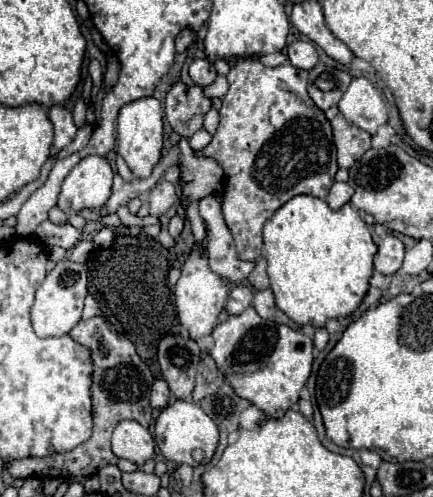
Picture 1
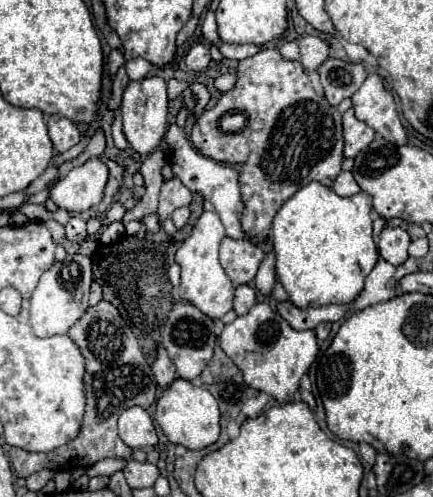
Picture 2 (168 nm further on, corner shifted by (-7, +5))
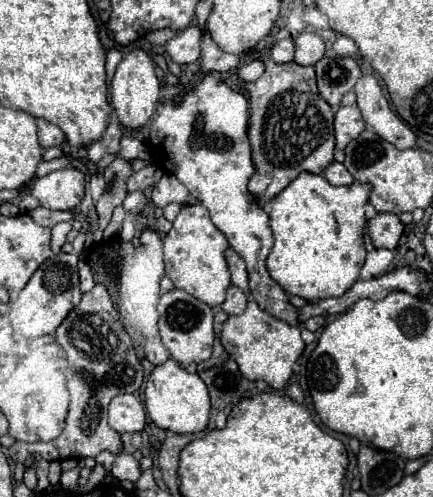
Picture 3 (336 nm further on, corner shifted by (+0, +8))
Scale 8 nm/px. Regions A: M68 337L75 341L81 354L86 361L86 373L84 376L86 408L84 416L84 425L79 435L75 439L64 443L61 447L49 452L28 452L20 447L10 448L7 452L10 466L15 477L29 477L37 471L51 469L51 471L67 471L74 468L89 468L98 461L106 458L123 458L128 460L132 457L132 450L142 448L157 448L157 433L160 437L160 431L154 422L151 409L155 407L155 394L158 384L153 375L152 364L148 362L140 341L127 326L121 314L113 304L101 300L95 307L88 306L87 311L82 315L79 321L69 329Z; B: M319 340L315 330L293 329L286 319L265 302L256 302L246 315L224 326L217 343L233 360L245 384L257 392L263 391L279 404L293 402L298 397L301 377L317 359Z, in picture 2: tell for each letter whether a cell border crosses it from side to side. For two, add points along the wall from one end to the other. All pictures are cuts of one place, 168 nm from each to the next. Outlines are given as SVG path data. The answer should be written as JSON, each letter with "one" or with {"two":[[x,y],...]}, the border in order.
{"A":{"two":[[150,411],[140,405],[129,406],[117,419],[118,436],[132,449]]},"B":"one"}

